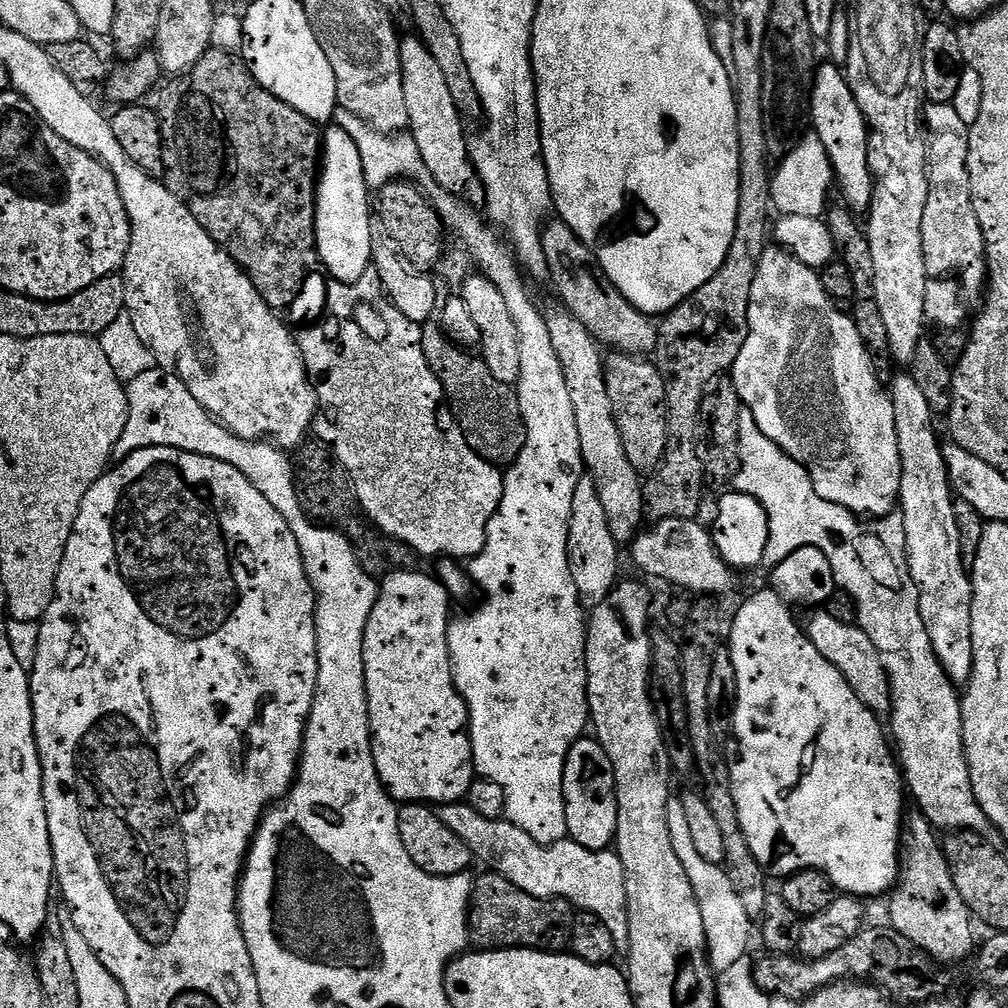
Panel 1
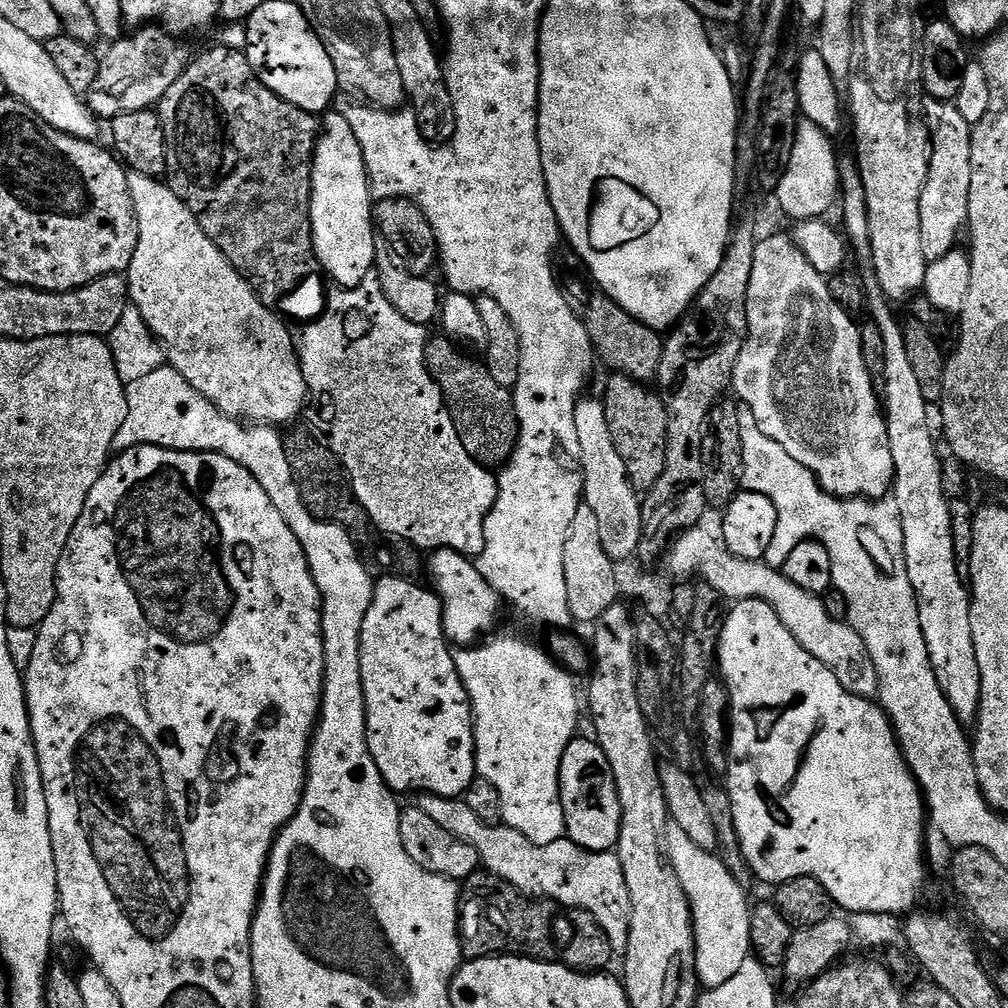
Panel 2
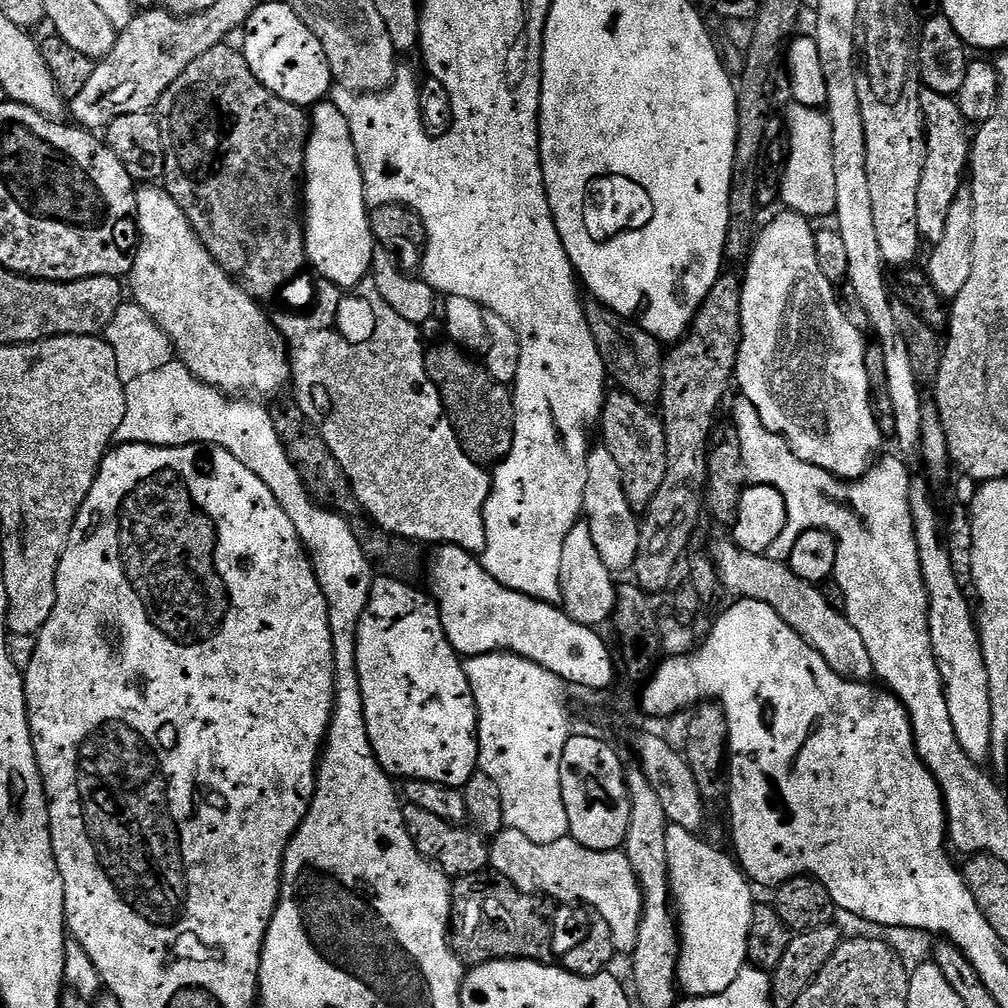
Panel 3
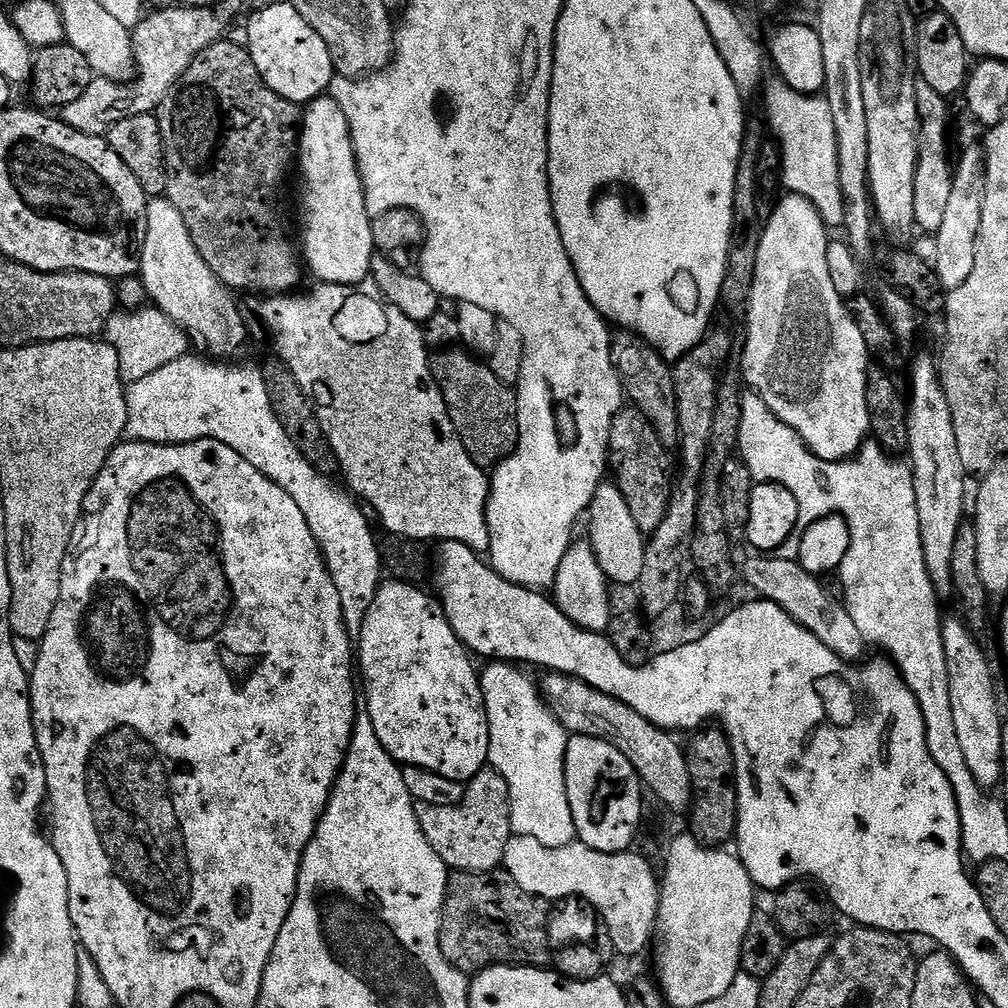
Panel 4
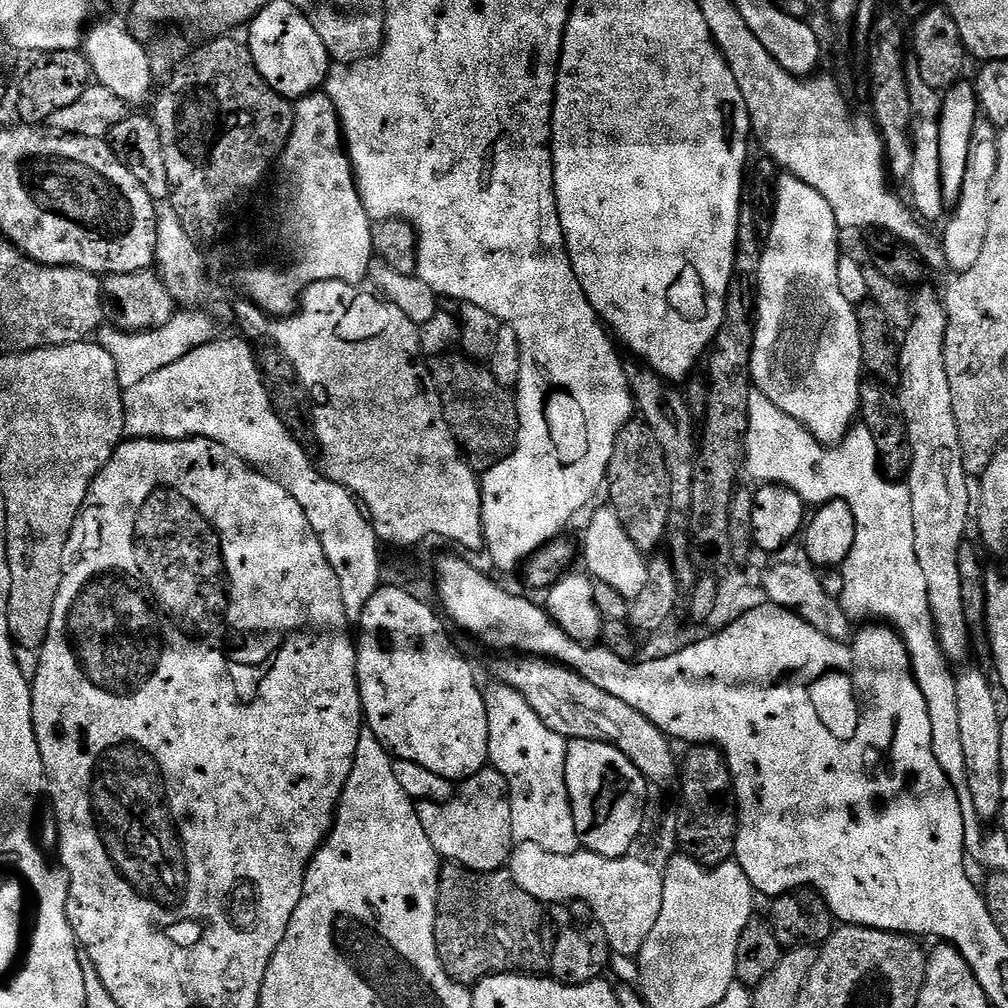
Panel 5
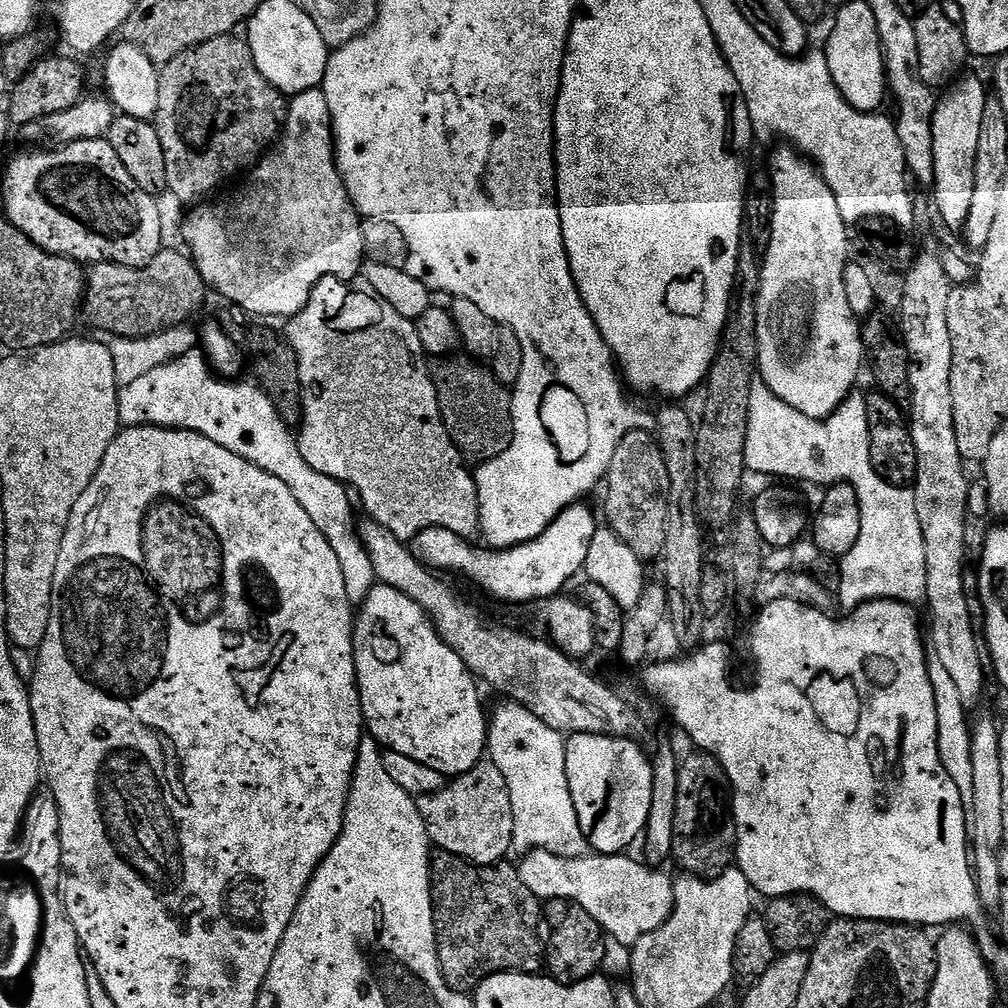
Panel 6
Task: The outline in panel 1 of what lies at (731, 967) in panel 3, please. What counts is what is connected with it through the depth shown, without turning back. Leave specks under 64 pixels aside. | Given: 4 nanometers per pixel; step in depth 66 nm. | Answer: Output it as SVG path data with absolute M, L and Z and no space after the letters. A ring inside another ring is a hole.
M672 798L668 801L666 826L670 826L670 846L674 846L674 854L678 854L678 862L682 862L682 870L686 870L686 878L690 878L690 886L694 886L694 898L698 898L698 910L702 910L706 959L713 973L719 974L730 970L730 966L734 966L738 958L749 955L750 917L742 907L738 894L734 894L734 886L730 886L728 873L721 865L706 862L706 858L698 854L698 849L694 847L690 835L690 826L686 823L686 810L682 810L679 799Z

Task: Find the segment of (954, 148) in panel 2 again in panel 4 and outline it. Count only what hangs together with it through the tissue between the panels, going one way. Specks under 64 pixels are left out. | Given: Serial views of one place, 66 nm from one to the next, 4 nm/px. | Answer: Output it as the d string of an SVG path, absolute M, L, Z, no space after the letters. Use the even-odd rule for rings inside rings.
M917 83L916 101L920 119L920 153L918 170L914 174L914 218L915 227L928 234L934 234L942 226L946 205L950 202L950 186L954 175L954 156L948 153L948 123L952 116L948 113L949 97L938 94L931 86Z

